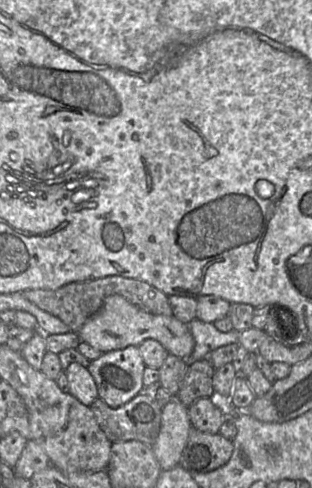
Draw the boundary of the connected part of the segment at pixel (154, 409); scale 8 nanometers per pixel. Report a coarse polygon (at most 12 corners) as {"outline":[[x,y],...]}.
{"outline":[[142,391],[117,408],[90,405],[111,443],[152,446],[161,407]]}

